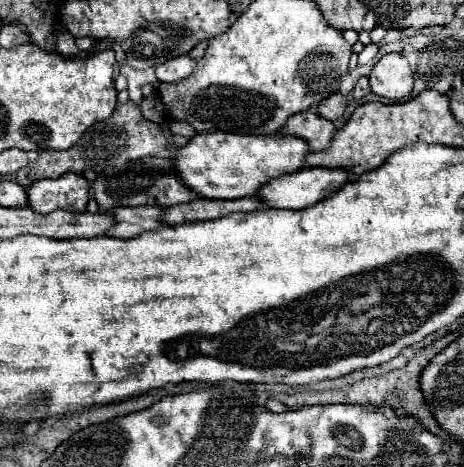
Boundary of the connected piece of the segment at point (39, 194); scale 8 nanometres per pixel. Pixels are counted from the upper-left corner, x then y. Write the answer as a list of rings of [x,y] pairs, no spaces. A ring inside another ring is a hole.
[[[64,173],[58,179],[40,179],[28,189],[28,205],[36,213],[56,209],[86,211],[90,199],[90,183],[78,173]]]

